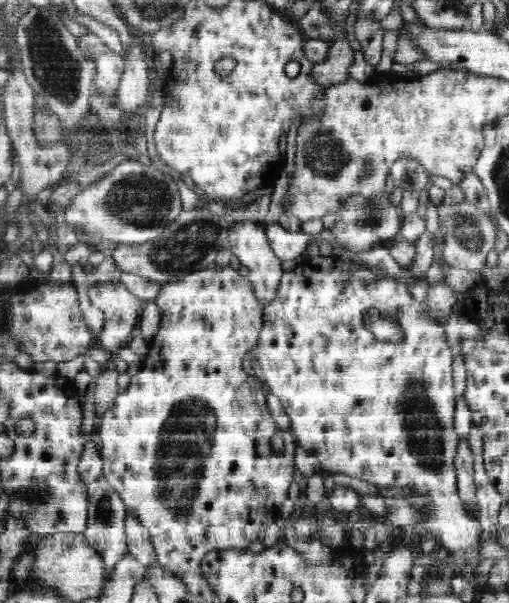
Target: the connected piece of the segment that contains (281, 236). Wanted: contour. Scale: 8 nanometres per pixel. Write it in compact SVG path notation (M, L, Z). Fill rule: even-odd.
M278 222L265 225L268 242L278 260L296 260L303 255L306 246L312 242L312 235L301 230L291 232Z

